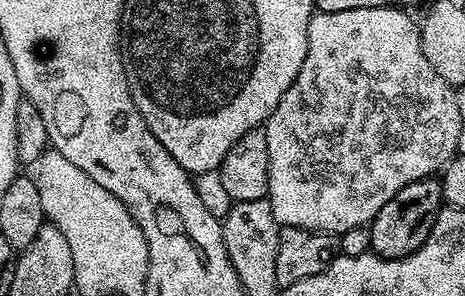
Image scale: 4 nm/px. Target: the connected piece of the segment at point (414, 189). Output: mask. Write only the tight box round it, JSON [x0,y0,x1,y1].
[368,177,443,259]

